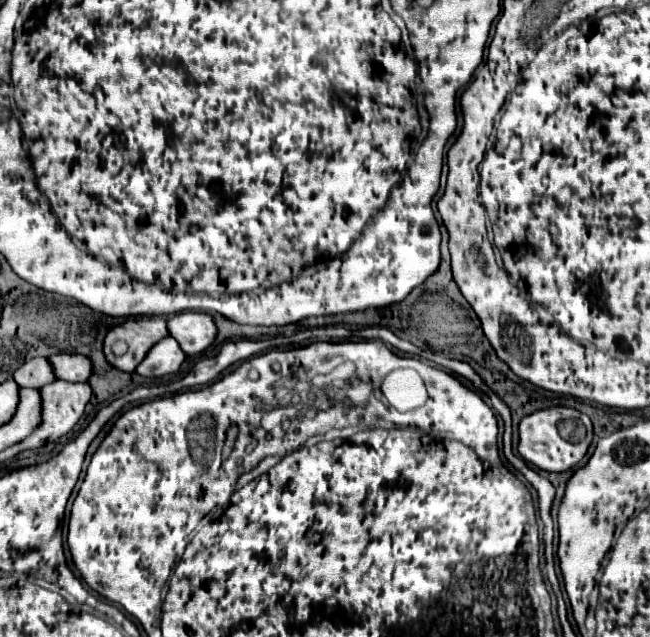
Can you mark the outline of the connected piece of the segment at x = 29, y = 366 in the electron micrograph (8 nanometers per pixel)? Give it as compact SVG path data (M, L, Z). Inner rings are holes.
M38 357L32 359L28 363L24 363L16 373L14 373L14 381L20 387L34 387L34 389L42 389L48 383L56 381L54 375L54 367L46 357Z

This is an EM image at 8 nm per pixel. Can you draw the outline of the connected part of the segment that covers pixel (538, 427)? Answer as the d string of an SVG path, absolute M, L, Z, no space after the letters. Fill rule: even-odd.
M548 407L542 411L534 411L532 415L520 421L520 443L518 455L532 463L536 469L542 471L568 471L576 467L588 453L594 437L594 427L588 415L572 409L572 407Z

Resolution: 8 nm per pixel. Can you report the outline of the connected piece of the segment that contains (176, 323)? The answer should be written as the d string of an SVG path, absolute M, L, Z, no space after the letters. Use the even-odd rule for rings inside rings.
M180 313L168 319L170 335L180 343L186 355L196 355L208 349L218 335L218 327L208 313Z

